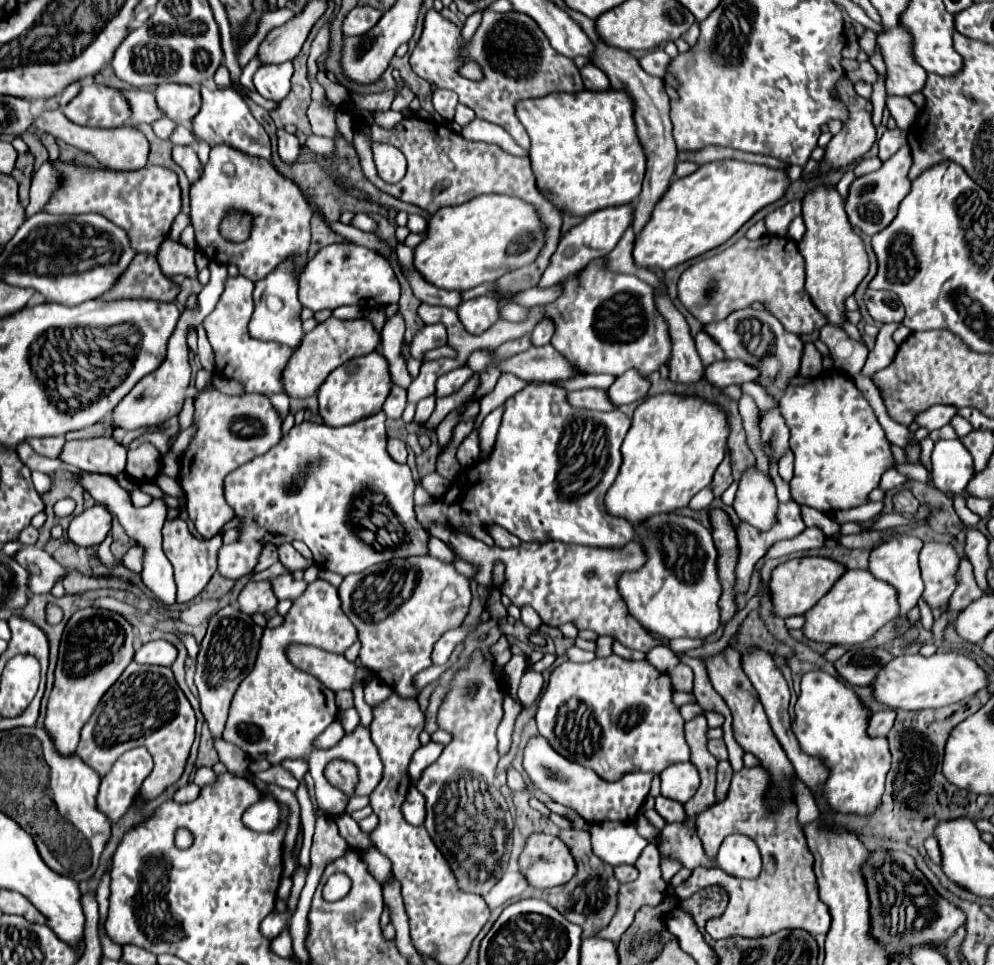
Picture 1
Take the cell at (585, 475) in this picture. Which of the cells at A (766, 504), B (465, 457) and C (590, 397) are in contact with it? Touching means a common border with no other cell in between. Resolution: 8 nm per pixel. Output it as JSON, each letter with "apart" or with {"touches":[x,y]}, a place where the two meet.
{"A":"apart","B":{"touches":[472,464]},"C":{"touches":[587,408]}}

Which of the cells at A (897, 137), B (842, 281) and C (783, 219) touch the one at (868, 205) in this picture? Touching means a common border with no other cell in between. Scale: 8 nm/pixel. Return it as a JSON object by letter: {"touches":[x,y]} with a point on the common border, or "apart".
{"A":{"touches":[894,153]},"B":{"touches":[847,216]},"C":"apart"}

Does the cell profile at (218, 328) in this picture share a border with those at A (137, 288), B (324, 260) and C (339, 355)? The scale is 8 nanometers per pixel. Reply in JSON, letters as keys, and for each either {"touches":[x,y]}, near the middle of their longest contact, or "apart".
{"A":"apart","B":"apart","C":{"touches":[283,371]}}

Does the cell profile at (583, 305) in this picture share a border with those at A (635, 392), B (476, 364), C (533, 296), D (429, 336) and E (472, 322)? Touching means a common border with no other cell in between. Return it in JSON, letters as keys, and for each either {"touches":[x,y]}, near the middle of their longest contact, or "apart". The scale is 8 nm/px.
{"A":{"touches":[635,369]},"B":{"touches":[475,350]},"C":{"touches":[549,301]},"D":{"touches":[435,323]},"E":{"touches":[471,333]}}

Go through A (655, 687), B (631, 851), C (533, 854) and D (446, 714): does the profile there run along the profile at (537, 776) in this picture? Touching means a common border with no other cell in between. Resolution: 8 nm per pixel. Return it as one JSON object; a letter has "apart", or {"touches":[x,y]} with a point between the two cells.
{"A":{"touches":[590,767]},"B":{"touches":[613,820]},"C":"apart","D":"apart"}

